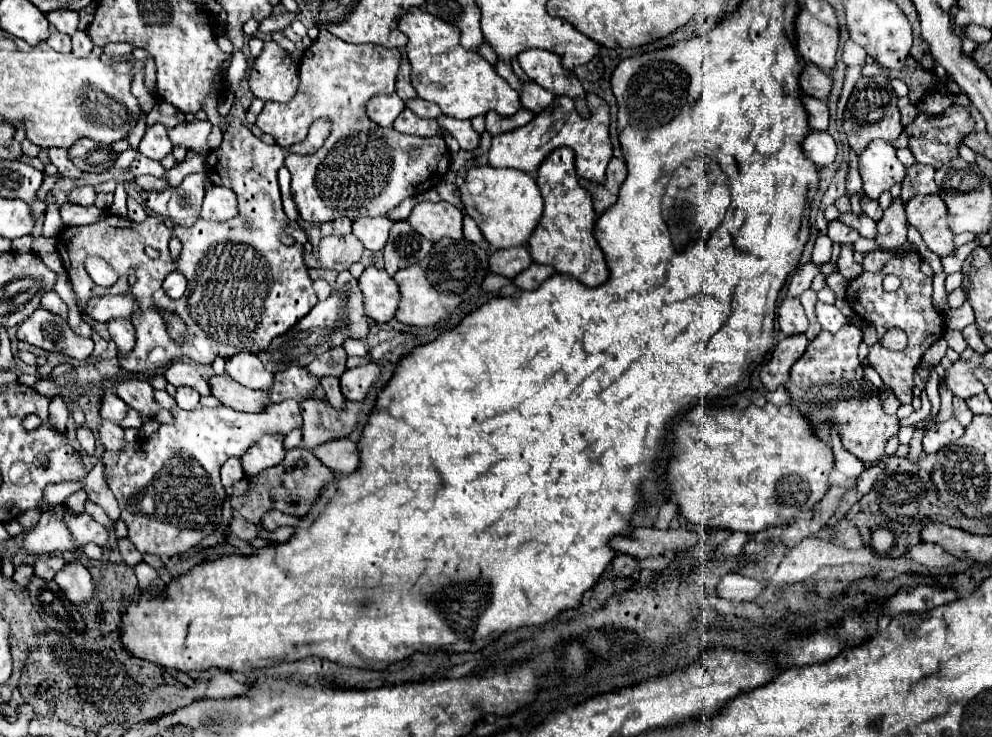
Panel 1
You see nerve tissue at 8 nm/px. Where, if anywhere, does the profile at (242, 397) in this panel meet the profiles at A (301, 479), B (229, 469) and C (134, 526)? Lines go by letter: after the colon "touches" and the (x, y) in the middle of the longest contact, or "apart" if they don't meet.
A: apart
B: apart
C: touches (244, 411)

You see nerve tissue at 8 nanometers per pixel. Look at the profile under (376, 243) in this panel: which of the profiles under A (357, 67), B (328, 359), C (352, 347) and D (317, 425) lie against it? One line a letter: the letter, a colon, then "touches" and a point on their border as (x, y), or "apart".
A: touches (369, 216)
B: apart
C: apart
D: apart

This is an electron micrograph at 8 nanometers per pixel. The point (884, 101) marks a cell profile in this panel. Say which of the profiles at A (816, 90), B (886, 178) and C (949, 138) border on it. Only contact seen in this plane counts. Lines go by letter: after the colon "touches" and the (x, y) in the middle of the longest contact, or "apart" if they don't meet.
A: apart
B: touches (880, 139)
C: touches (905, 135)

